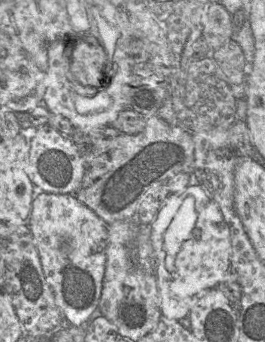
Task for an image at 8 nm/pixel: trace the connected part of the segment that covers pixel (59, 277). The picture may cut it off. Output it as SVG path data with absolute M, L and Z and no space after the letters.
M43 192L32 201L28 226L44 277L66 324L84 325L99 311L107 261L108 225L74 194Z

